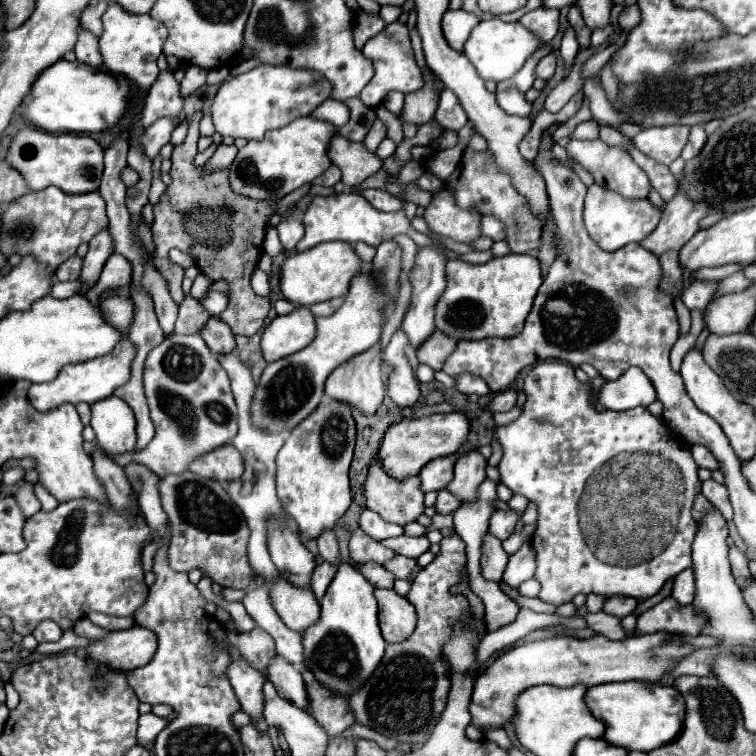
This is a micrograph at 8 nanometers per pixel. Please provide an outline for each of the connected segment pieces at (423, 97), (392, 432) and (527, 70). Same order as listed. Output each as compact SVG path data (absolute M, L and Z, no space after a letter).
M412 30L412 48L414 48L416 62L418 62L418 66L422 70L422 76L424 76L424 86L406 96L402 116L408 122L424 124L424 122L430 122L434 118L434 112L436 112L438 102L440 102L440 90L436 88L436 76L430 72L430 68L424 62L422 42L420 42L420 36L416 34L416 30Z
M450 412L450 414L430 414L424 418L404 418L402 422L396 422L388 426L380 446L378 446L378 460L382 468L394 478L394 480L406 480L410 476L418 476L420 470L438 456L456 454L466 440L470 432L468 418L462 412Z
M542 44L530 58L528 58L528 62L522 66L522 70L512 78L512 80L508 80L508 82L502 82L502 84L498 84L498 88L500 90L506 90L506 88L512 88L512 86L516 86L520 92L528 92L530 88L532 88L532 82L536 80L536 74L534 74L534 70L536 70L536 64L538 64L538 60L542 58L542 56L546 56L546 54L550 54L552 52L552 46L550 44Z

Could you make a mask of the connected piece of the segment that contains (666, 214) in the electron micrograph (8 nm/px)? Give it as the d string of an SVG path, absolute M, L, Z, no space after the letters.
M676 194L670 202L666 202L656 230L642 240L642 248L654 256L664 254L666 250L680 250L700 230L698 222L708 212L710 210L704 202L688 202L684 194Z

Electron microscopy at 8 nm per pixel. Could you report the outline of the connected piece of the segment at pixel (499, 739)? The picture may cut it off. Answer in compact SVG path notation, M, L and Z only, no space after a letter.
M490 728L488 732L484 732L484 736L486 736L486 740L490 740L490 742L496 742L500 748L512 748L512 742L510 742L510 738L508 738L508 734L504 732L504 728Z

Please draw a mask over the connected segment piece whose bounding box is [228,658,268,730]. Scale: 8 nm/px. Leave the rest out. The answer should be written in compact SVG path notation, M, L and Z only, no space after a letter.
M232 658L232 666L228 668L228 678L230 678L230 684L242 704L242 710L246 714L258 718L256 726L260 730L266 730L268 724L262 718L262 708L264 708L262 686L264 686L266 678L260 672L250 670L248 662L244 662L242 658Z

